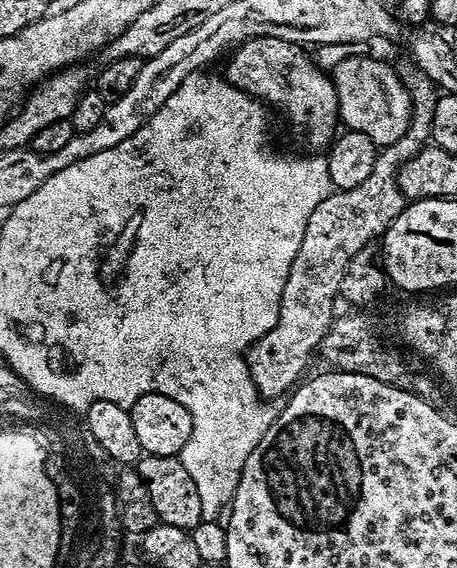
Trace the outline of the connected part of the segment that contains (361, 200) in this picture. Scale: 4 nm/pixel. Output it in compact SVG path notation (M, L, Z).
M408 65L399 70L413 104L407 132L403 132L395 144L378 153L375 168L371 168L363 184L346 190L334 189L327 200L311 212L307 232L303 232L303 244L299 244L299 252L295 252L295 260L291 260L287 284L283 284L278 322L250 346L245 355L251 380L265 400L276 400L280 394L288 395L302 381L304 370L309 366L309 353L320 347L323 336L333 327L333 309L339 301L344 274L348 272L352 257L365 246L376 243L406 208L407 199L397 183L397 173L403 163L411 160L411 156L419 153L430 141L439 97L437 85L416 65Z

